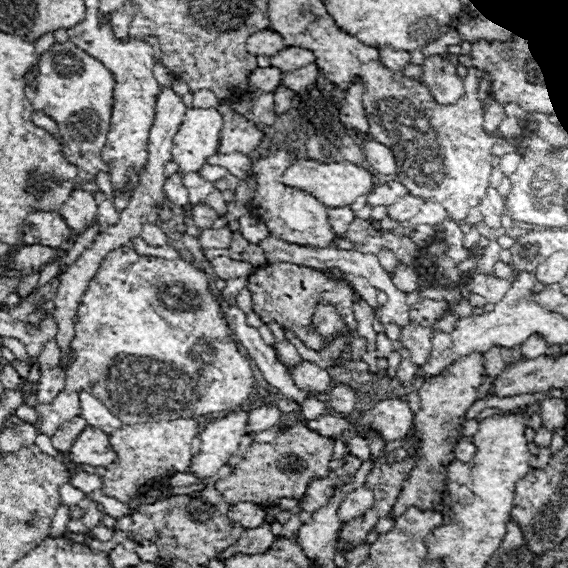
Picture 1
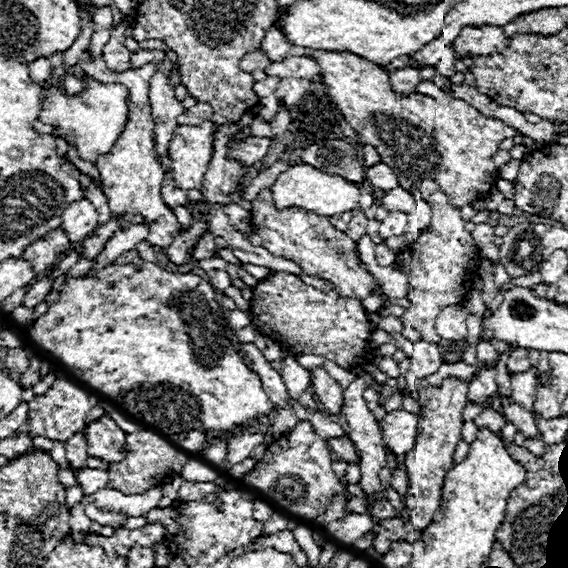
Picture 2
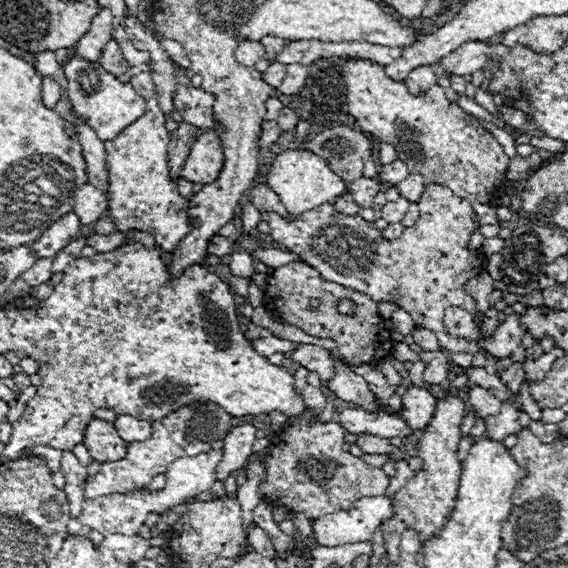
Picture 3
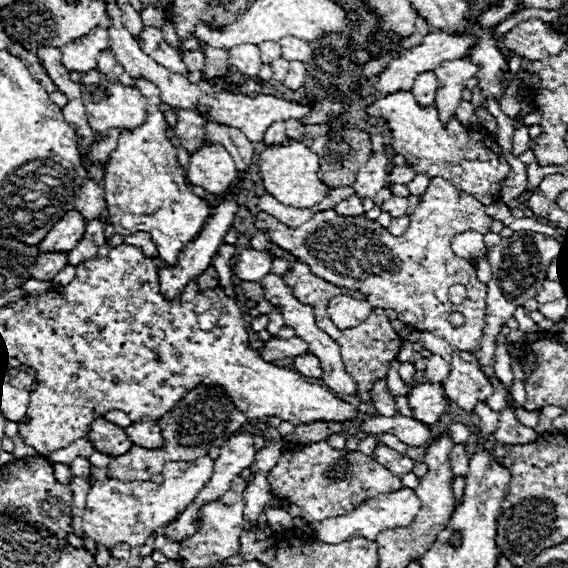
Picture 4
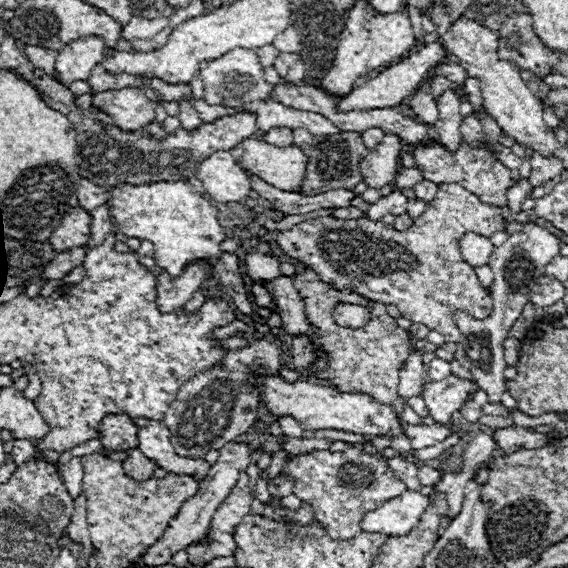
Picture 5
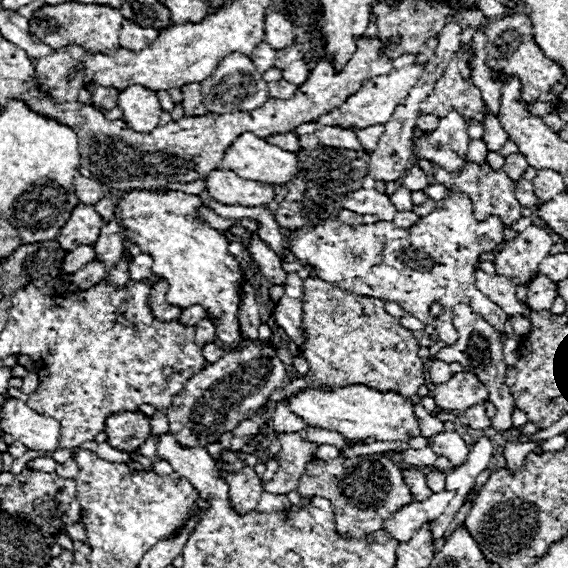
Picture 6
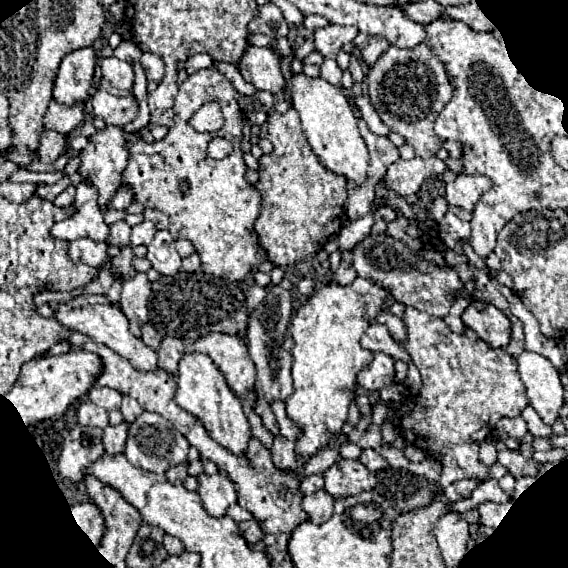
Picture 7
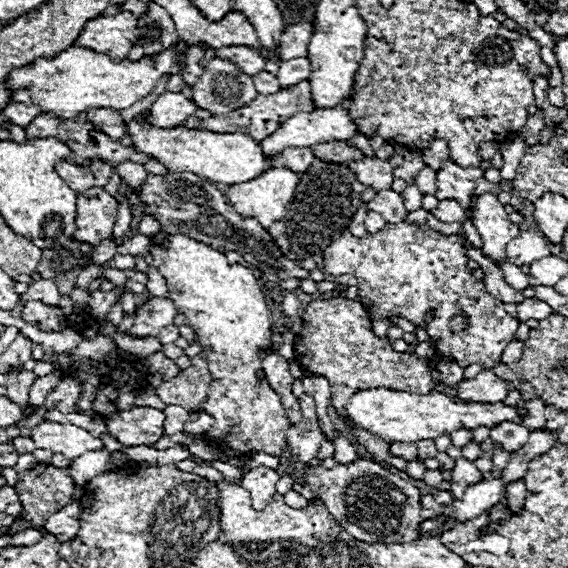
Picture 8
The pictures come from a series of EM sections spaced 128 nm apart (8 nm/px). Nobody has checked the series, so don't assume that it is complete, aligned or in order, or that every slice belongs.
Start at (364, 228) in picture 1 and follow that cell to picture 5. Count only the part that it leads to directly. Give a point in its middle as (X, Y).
(382, 165)

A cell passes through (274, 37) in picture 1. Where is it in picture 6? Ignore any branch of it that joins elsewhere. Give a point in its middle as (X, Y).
(235, 86)

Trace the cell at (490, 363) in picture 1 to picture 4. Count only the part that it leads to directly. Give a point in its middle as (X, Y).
(489, 423)

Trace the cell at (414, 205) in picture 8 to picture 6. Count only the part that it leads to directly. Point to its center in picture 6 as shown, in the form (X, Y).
(402, 199)

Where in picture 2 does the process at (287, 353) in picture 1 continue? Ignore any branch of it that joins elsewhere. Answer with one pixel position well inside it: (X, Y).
(297, 379)

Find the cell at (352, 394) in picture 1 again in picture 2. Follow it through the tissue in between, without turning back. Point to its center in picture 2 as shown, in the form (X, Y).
(327, 391)

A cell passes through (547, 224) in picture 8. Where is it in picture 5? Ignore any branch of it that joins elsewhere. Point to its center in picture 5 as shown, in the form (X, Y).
(544, 170)

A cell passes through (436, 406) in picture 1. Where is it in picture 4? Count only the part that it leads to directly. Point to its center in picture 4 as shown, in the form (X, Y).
(397, 549)

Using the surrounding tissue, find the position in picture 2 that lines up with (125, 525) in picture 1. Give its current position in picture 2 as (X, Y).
(132, 523)

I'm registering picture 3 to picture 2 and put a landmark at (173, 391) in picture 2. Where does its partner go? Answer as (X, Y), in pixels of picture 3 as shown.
(179, 377)

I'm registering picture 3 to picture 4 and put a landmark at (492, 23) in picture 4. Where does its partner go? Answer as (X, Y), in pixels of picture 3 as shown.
(492, 23)

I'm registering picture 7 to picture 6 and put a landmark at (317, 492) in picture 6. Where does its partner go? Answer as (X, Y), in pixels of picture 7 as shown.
(435, 137)

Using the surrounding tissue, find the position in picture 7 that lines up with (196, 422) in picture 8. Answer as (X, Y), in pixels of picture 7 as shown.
(447, 276)

